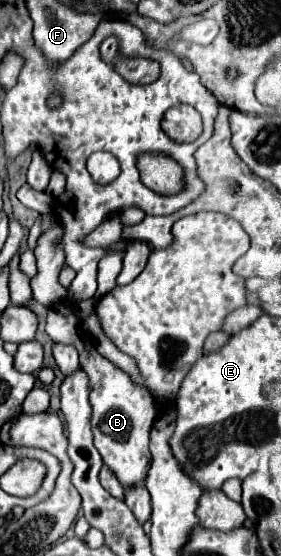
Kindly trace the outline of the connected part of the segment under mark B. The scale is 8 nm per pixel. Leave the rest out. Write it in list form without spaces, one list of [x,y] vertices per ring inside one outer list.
[[[70,298],[54,304],[48,314],[46,332],[48,336],[58,344],[70,344],[80,354],[82,370],[90,378],[90,404],[92,404],[92,432],[94,432],[94,446],[100,452],[104,464],[116,474],[118,482],[124,488],[138,486],[146,480],[152,454],[150,454],[150,430],[154,424],[154,418],[158,414],[156,400],[148,394],[144,386],[138,386],[128,372],[112,364],[108,358],[96,352],[90,338],[80,330],[80,322],[74,316],[76,306]]]

